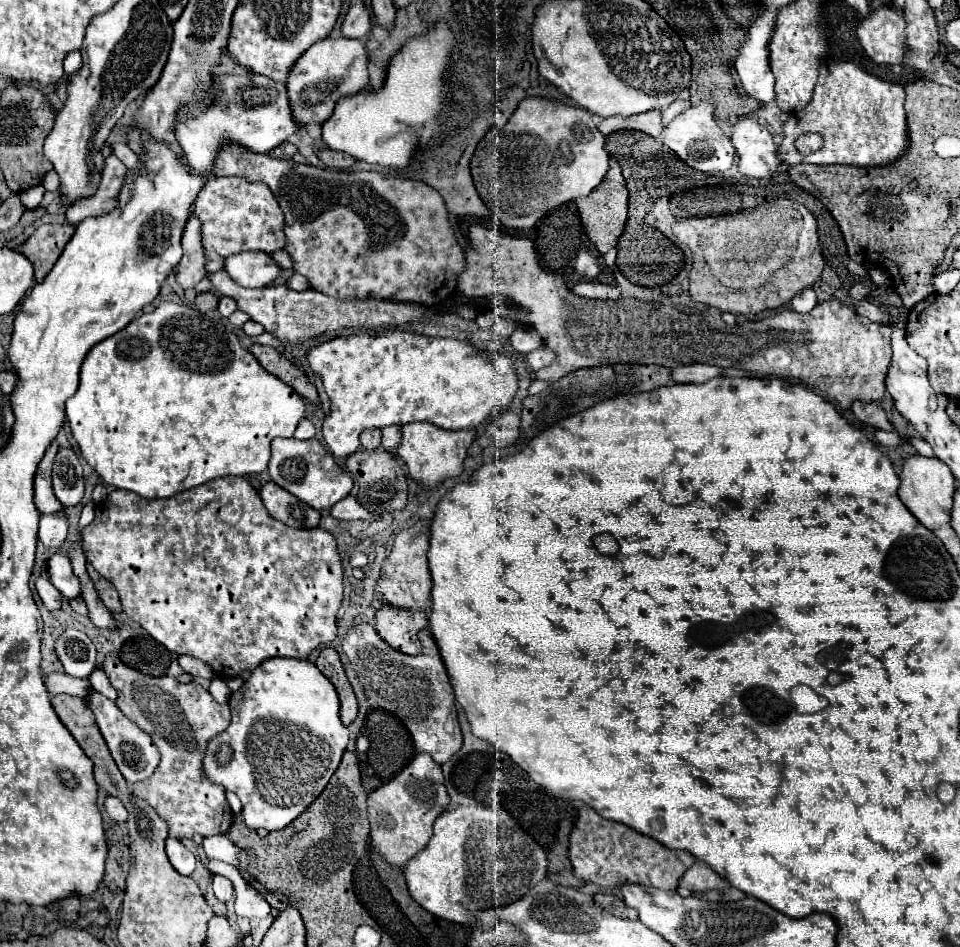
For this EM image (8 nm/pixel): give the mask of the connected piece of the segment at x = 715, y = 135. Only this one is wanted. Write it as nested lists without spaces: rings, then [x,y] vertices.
[[[699,103],[695,107],[689,107],[681,115],[677,115],[667,125],[667,133],[663,133],[665,146],[671,147],[688,166],[703,173],[723,173],[733,165],[733,157],[735,157],[733,145],[723,133],[723,129],[717,125],[713,111],[715,107],[711,103]]]

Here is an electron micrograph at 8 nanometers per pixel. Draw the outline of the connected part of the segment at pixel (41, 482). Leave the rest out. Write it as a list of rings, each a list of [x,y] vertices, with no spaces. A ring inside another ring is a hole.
[[[53,443],[47,449],[43,461],[39,463],[37,475],[35,475],[35,503],[43,515],[55,515],[55,513],[65,511],[65,507],[59,503],[59,499],[55,499],[53,485],[51,485],[51,467],[53,467],[55,455],[57,455],[57,443]]]

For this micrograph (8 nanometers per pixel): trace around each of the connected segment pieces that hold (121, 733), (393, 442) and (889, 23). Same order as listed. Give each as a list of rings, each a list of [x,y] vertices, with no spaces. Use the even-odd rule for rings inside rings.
[[[91,689],[89,695],[87,695],[87,707],[93,711],[95,721],[97,721],[97,727],[99,727],[99,731],[101,731],[101,735],[103,735],[103,739],[105,739],[105,743],[107,743],[111,755],[113,755],[113,759],[115,759],[119,771],[123,773],[123,777],[125,777],[129,783],[145,781],[147,777],[151,777],[151,773],[153,773],[153,771],[157,769],[157,765],[159,765],[159,751],[157,751],[155,743],[151,741],[151,737],[149,737],[145,731],[141,731],[135,723],[131,723],[131,721],[119,711],[119,707],[117,707],[111,699],[103,697],[103,695],[97,693],[95,689]]]
[[[387,425],[381,429],[383,433],[383,447],[387,451],[397,453],[397,445],[399,445],[399,425]]]
[[[877,9],[861,11],[863,19],[857,27],[857,37],[865,53],[875,63],[903,63],[907,51],[905,43],[905,17],[899,9]]]

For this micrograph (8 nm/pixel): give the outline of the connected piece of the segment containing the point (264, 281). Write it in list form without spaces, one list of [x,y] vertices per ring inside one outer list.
[[[247,251],[227,257],[225,271],[243,287],[267,287],[279,275],[281,267],[269,253]]]

